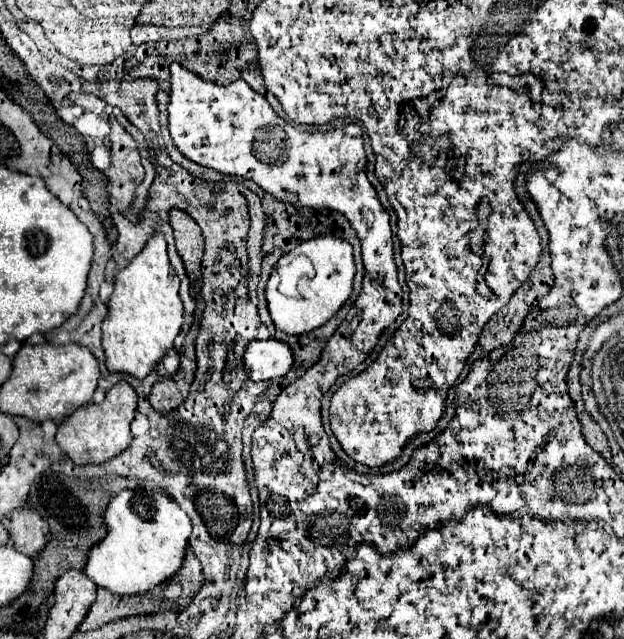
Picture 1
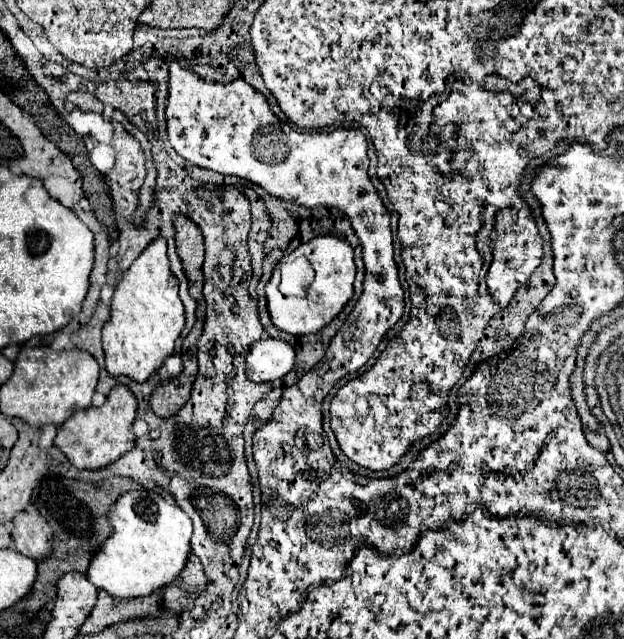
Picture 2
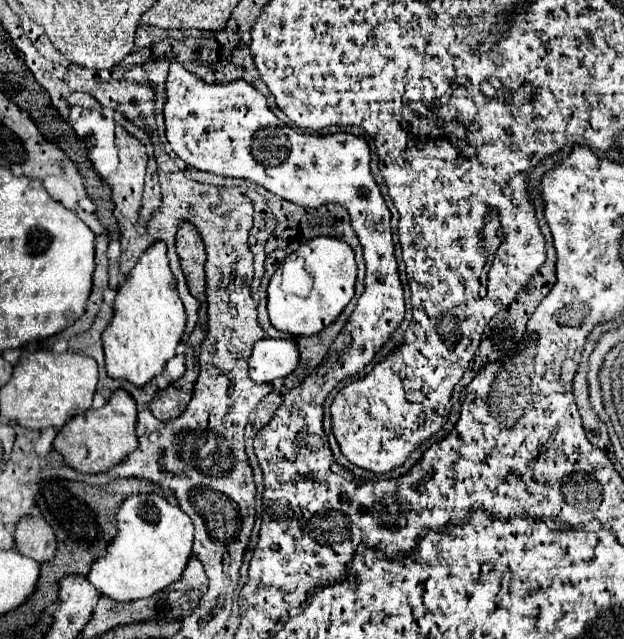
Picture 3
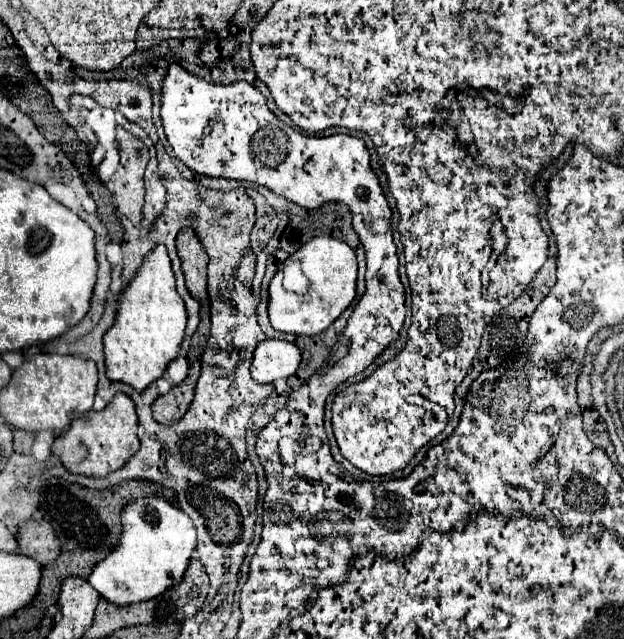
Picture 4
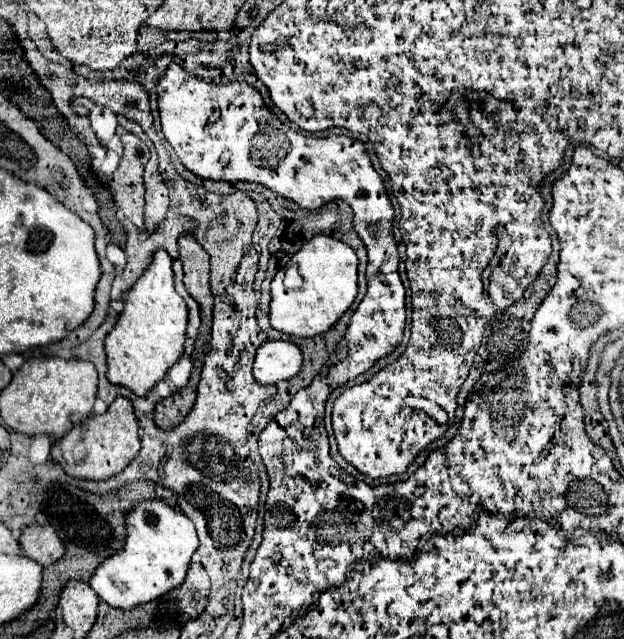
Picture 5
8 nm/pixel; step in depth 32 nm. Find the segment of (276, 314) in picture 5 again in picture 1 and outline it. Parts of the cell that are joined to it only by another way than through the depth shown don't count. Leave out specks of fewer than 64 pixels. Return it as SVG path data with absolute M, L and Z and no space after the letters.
M318 236L318 238L300 242L292 252L284 254L278 260L266 284L266 300L268 300L268 310L270 310L274 326L286 334L306 334L310 330L320 328L338 312L338 308L352 294L354 274L356 274L356 268L354 268L354 258L352 258L352 246L346 240L336 238L336 236Z

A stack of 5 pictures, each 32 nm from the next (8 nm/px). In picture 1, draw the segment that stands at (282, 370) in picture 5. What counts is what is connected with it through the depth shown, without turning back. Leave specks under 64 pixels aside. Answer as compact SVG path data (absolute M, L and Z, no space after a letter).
M252 340L244 350L244 372L250 380L272 380L284 376L292 366L292 352L280 340Z

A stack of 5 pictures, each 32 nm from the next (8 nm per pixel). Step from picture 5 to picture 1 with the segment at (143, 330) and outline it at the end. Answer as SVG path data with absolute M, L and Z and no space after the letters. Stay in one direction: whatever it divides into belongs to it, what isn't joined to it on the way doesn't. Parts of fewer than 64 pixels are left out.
M154 232L140 254L116 274L114 292L108 302L108 314L102 322L102 348L106 354L106 368L110 372L126 372L144 378L166 348L174 346L174 338L182 326L182 300L178 296L180 280L166 254L166 240L162 232Z

